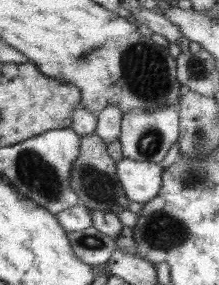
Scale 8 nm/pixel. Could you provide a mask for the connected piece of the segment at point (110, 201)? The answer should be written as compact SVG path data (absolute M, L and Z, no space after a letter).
M96 132L89 135L82 135L82 153L78 161L74 163L72 173L72 185L80 197L80 205L87 209L109 210L118 215L124 209L129 209L130 198L126 195L125 189L118 177L117 164L107 154L106 143Z

